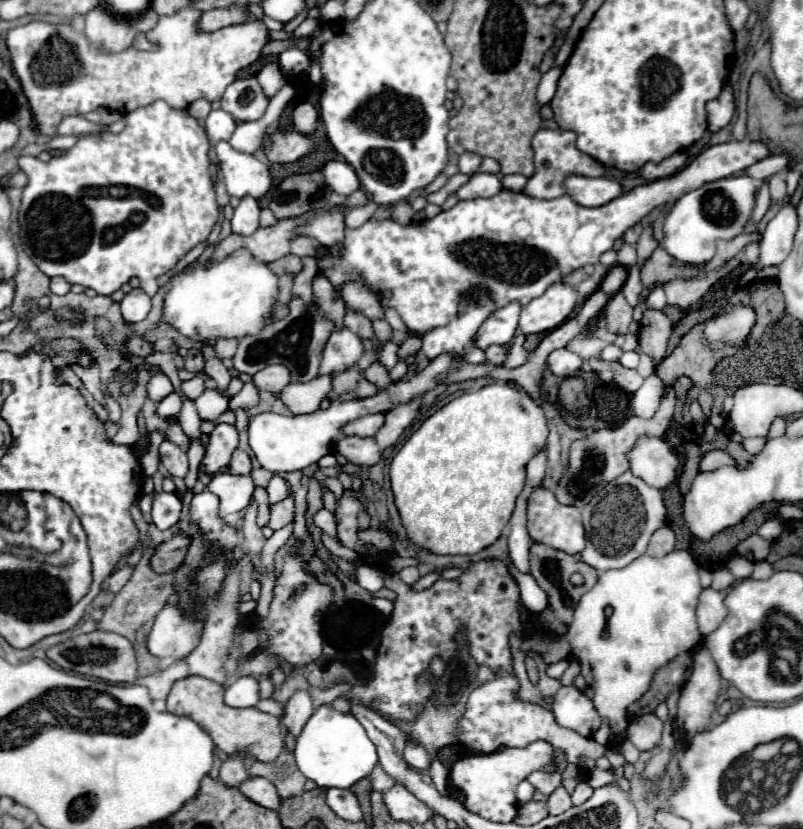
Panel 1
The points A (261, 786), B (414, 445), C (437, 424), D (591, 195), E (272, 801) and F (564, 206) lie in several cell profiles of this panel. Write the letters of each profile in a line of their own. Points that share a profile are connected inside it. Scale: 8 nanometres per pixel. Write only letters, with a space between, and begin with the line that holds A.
A E
B C
D
F

